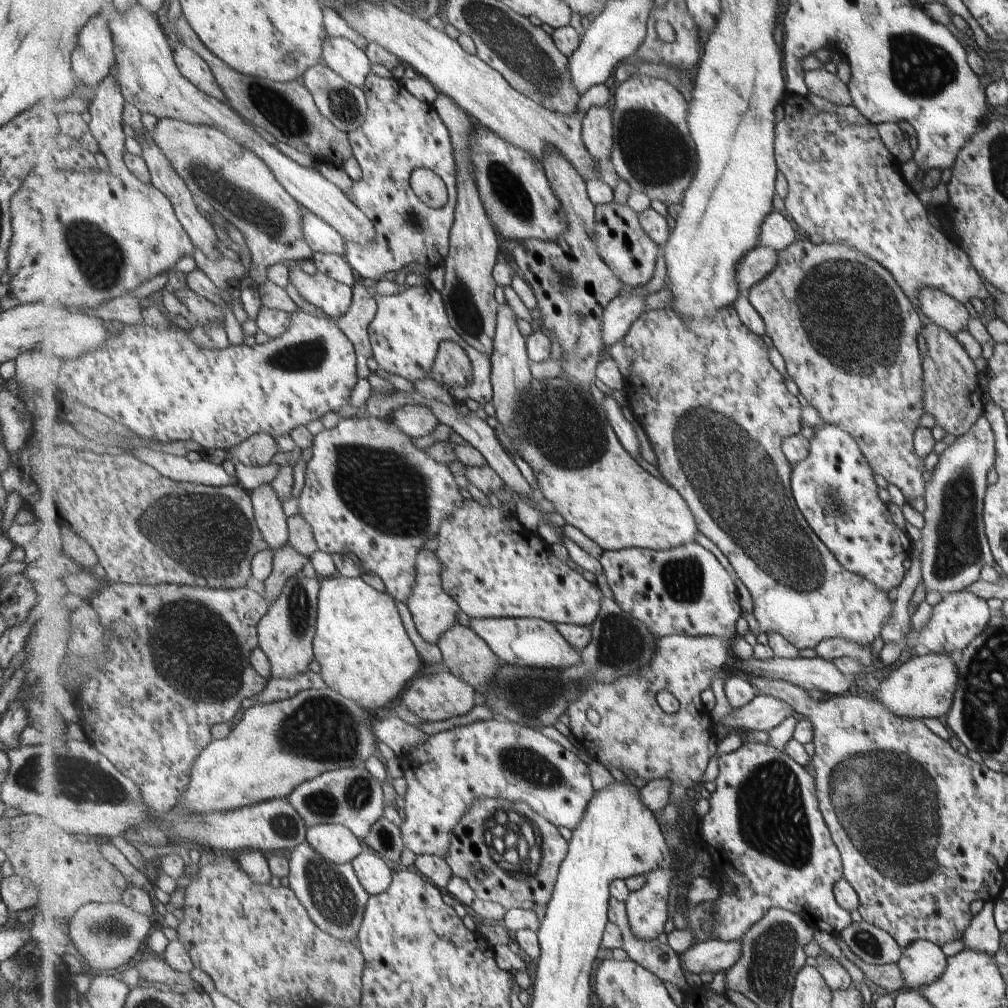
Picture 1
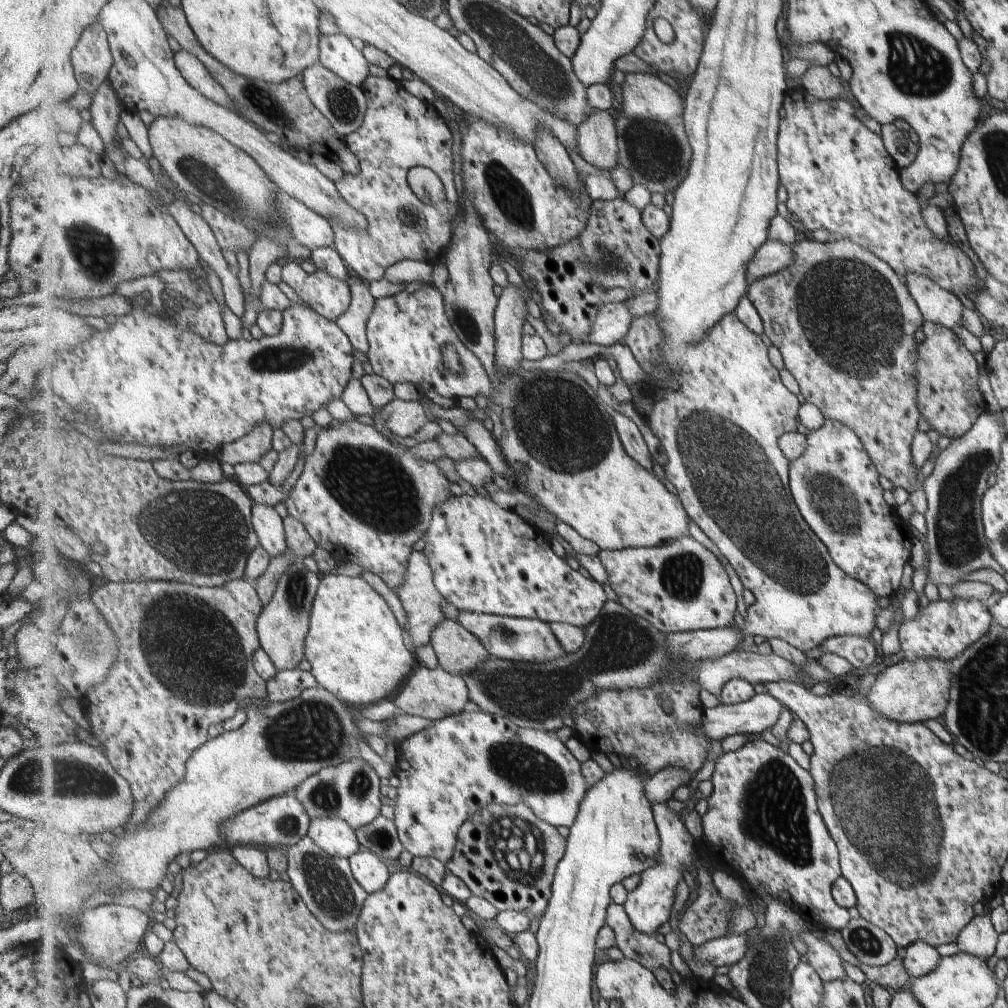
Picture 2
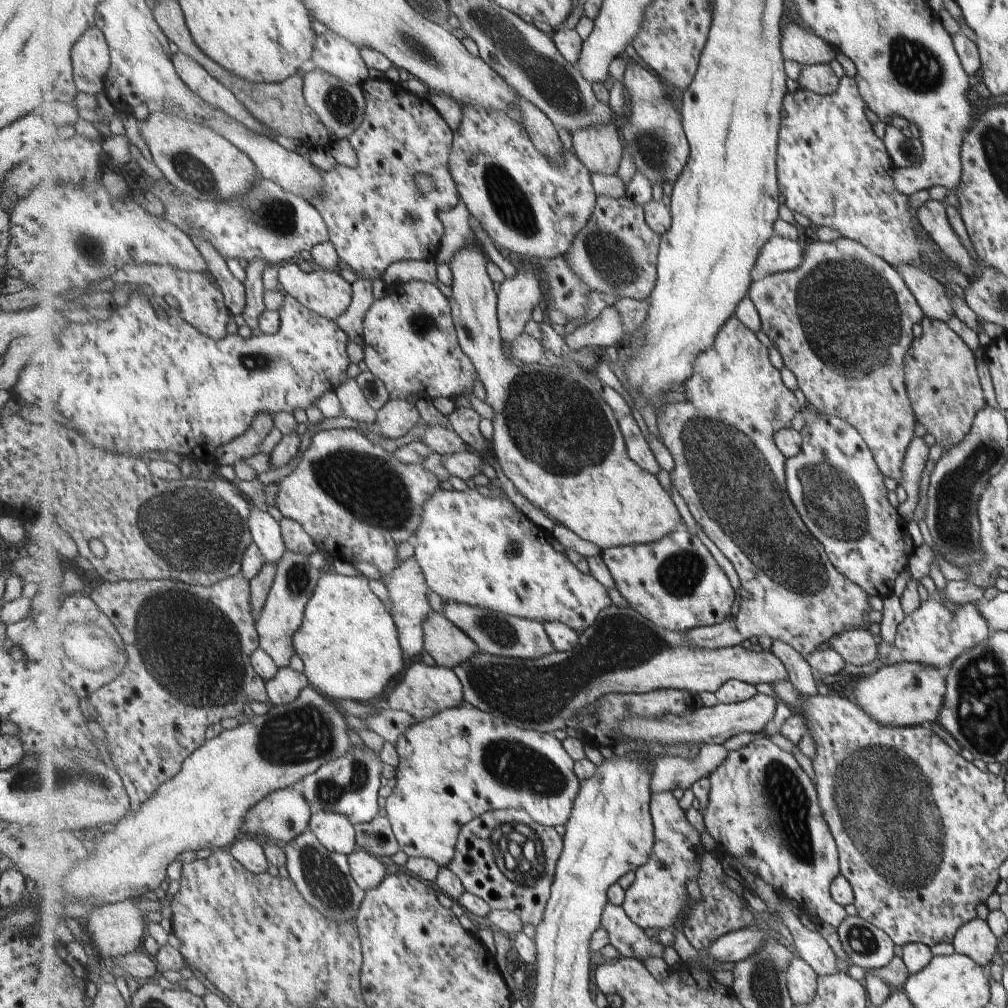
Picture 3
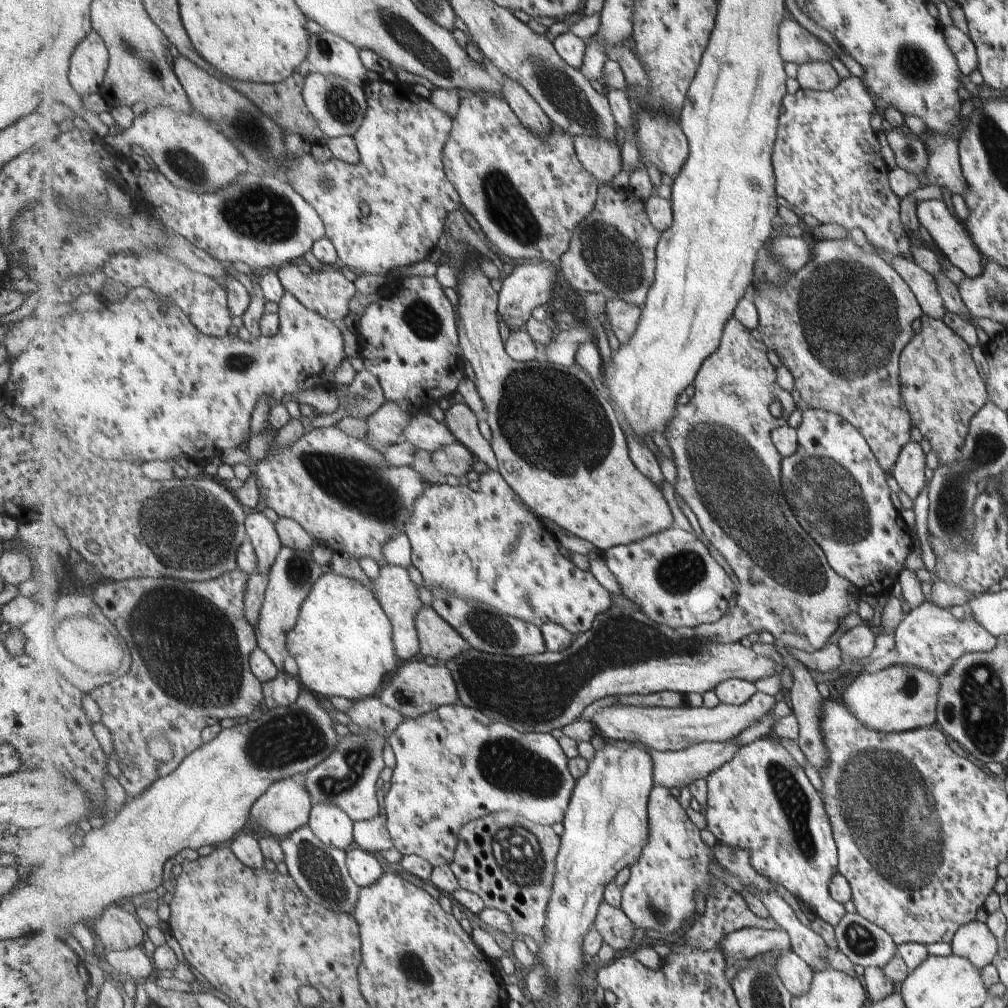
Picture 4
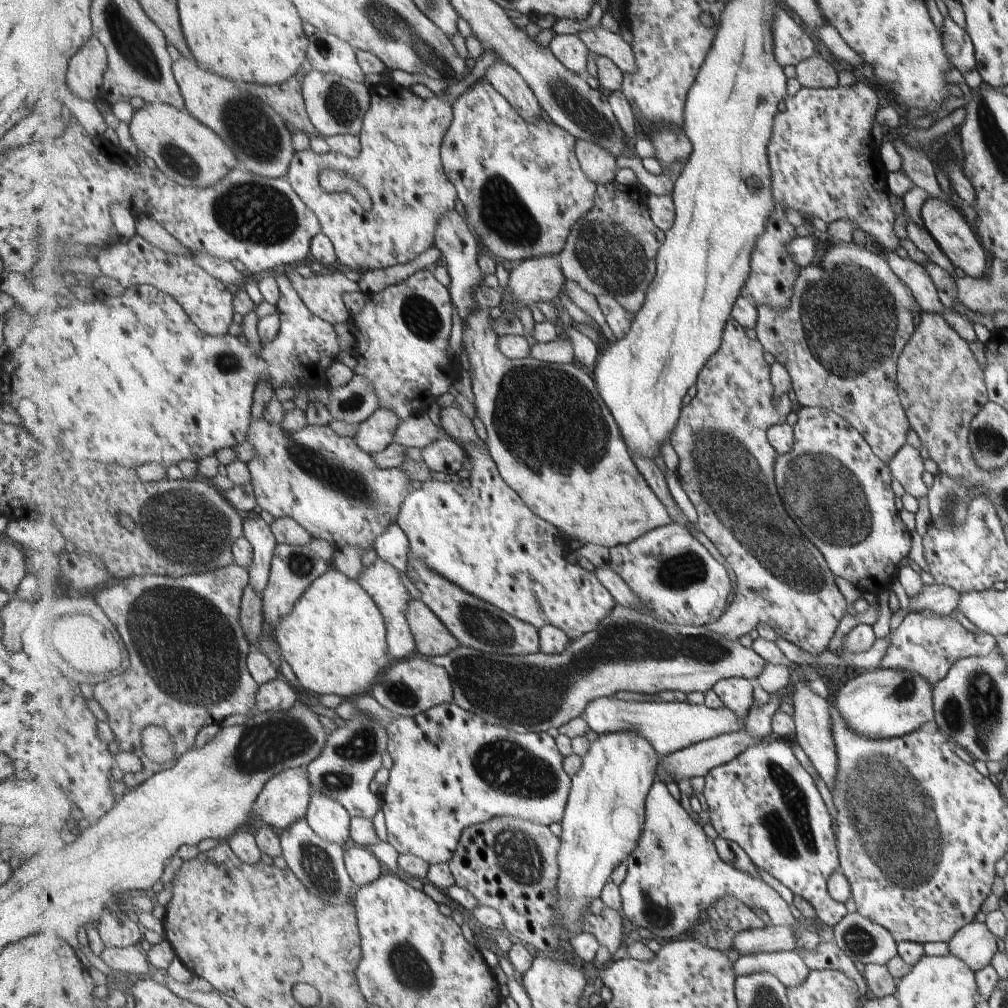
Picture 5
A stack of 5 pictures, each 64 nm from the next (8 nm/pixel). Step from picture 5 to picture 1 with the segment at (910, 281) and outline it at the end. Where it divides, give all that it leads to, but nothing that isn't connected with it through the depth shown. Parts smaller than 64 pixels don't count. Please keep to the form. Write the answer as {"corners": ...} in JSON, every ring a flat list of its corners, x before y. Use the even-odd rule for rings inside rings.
{"corners":[[935,288,917,290,917,304,926,322,936,324,945,332,951,333,951,336,957,337,959,332,968,332,969,314,964,304,943,294,941,290]]}

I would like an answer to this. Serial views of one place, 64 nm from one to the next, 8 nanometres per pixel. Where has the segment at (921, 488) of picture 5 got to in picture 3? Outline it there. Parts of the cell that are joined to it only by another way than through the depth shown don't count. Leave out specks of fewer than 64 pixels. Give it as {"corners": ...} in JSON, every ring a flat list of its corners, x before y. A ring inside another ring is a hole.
{"corners":[[914,436,907,444,905,454,903,454,903,466,901,467,901,478,899,486,905,490,906,501,899,504,899,514,904,519,910,518,916,501,918,500,917,488,919,484,919,474,927,461,928,447,923,442,923,437]]}

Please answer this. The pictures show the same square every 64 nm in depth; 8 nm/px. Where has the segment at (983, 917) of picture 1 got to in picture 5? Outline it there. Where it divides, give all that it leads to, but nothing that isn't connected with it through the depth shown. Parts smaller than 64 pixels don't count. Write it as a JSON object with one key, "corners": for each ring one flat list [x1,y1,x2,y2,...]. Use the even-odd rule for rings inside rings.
{"corners":[[971,921,946,942,948,954,959,958,975,973,990,962,995,954,995,937,984,923]]}

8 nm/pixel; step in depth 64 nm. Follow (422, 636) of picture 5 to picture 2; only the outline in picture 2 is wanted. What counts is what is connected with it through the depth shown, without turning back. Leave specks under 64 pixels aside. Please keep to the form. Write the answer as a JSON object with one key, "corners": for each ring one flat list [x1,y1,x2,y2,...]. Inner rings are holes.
{"corners":[[452,619,443,620,435,628,431,645,439,666,459,676,475,670,479,664,485,664,485,660,492,657,475,634]]}

